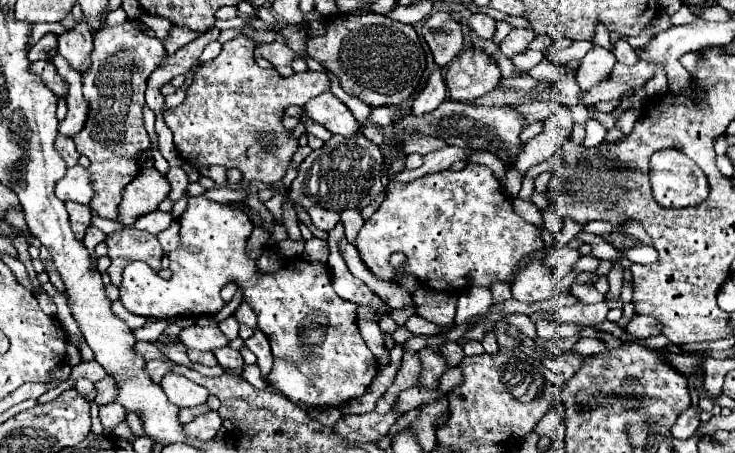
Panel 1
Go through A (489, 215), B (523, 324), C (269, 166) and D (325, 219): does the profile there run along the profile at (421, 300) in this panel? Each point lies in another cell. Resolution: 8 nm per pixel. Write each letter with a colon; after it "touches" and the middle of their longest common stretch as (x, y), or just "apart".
A: touches (439, 291)
B: apart
C: apart
D: apart

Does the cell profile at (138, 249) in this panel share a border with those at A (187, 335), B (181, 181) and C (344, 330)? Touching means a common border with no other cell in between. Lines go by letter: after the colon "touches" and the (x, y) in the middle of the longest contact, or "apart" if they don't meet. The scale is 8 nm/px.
A: apart
B: apart
C: touches (134, 261)

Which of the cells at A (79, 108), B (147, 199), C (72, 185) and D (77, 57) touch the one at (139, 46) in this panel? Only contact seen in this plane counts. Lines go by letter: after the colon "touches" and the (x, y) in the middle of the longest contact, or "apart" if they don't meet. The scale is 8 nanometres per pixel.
A: touches (87, 103)
B: touches (123, 190)
C: touches (91, 186)
D: touches (90, 54)

